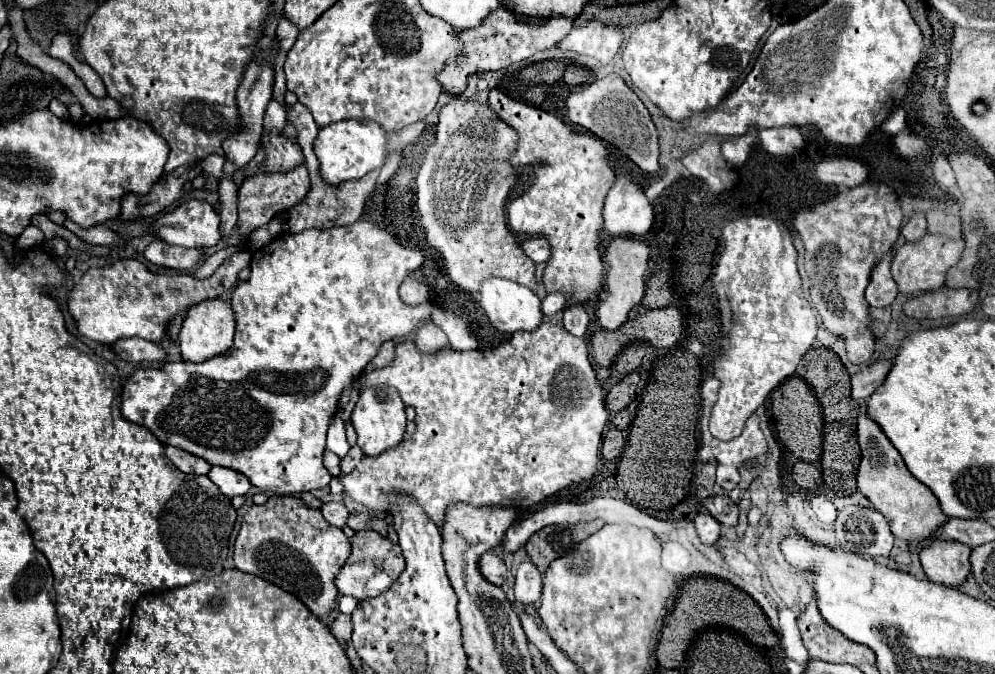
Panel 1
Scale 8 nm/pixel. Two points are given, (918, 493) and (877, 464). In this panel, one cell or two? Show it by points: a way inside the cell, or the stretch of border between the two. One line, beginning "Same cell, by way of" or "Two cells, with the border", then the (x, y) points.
Same cell, by way of (898, 480)

